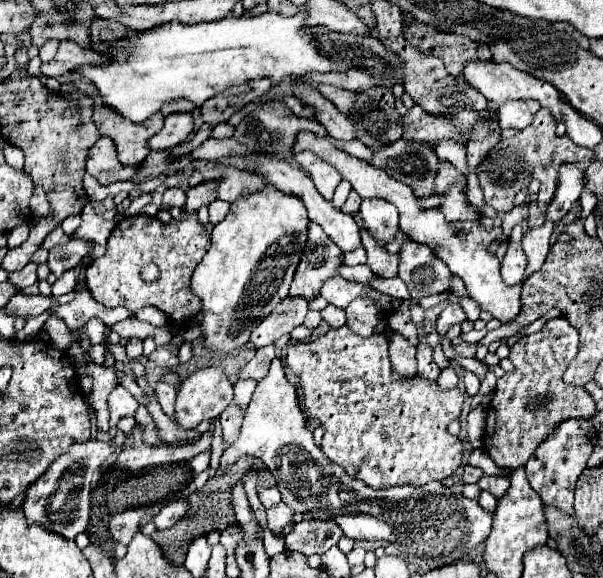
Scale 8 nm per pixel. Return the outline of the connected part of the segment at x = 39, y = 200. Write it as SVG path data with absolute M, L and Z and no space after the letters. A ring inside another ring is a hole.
M36 185L36 189L34 189L32 201L30 201L30 209L32 209L34 217L44 217L44 215L50 213L48 197L46 197L46 193L44 193L44 189L40 185Z

